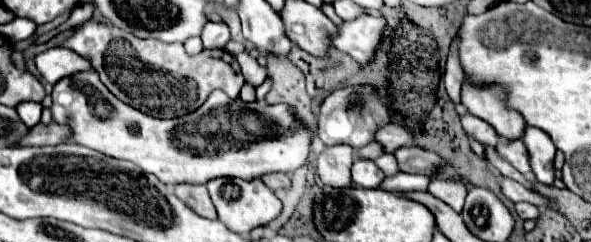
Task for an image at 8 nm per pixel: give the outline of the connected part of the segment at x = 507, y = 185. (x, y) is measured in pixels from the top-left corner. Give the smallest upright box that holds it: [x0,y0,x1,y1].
[500,178,550,208]

